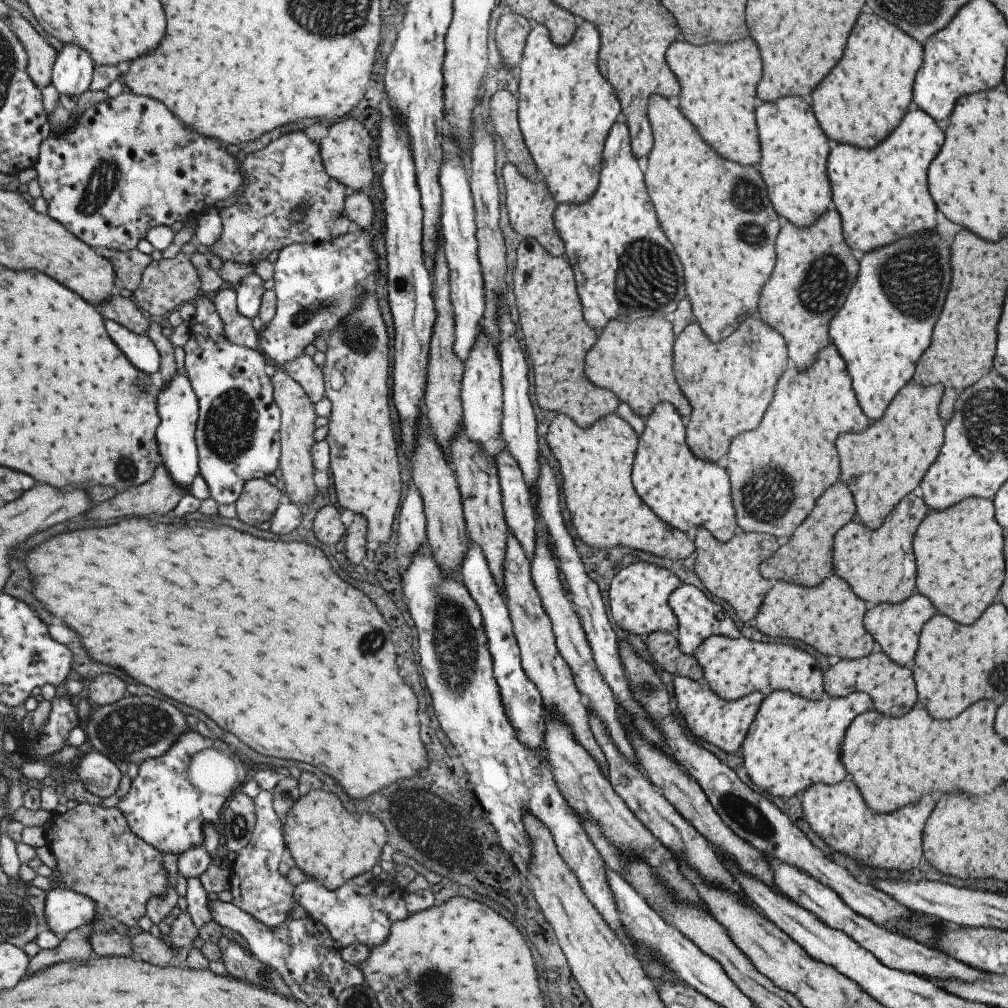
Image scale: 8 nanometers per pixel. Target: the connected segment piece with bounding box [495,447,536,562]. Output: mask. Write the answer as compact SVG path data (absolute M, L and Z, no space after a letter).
M505 447L496 456L495 464L506 525L531 562L536 542L536 518L528 488L517 463Z

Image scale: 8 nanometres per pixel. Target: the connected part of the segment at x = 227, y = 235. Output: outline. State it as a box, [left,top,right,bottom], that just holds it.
[208,129,352,266]

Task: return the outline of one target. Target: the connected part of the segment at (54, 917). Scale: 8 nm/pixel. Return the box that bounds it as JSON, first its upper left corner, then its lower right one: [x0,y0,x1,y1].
[43,888,95,936]

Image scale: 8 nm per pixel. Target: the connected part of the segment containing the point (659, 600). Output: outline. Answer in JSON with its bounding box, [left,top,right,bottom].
[609,561,680,636]

